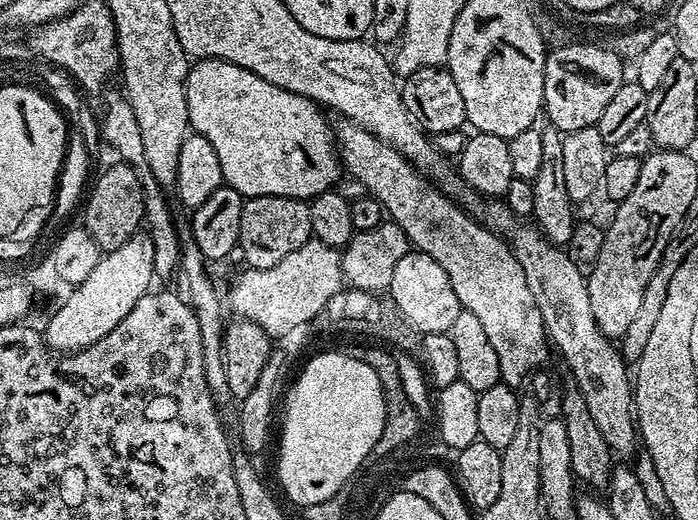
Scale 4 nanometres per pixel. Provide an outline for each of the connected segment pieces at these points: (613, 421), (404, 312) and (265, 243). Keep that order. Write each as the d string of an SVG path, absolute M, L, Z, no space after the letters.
M496 198L489 199L485 204L488 205L484 208L482 223L504 237L512 247L518 266L522 266L522 274L526 274L526 286L530 286L530 294L534 294L534 302L542 314L551 347L560 351L572 375L569 376L571 383L576 385L582 398L586 398L590 418L594 418L613 455L631 457L638 448L634 384L630 379L629 365L621 358L619 347L606 334L602 334L602 330L598 330L598 322L594 322L585 273L561 245L552 244L539 228L518 218L507 204Z
M409 250L399 260L386 292L387 295L392 295L391 307L400 312L409 329L417 328L417 333L420 334L451 333L454 322L462 310L458 294L454 294L454 286L450 286L450 278L446 278L446 270L442 270L442 266L438 266L438 262L434 262L434 258L430 258L430 254L425 252Z
M253 196L245 199L240 227L239 251L244 251L244 264L250 268L269 268L282 262L286 254L298 250L313 239L308 204L294 198L281 196Z

